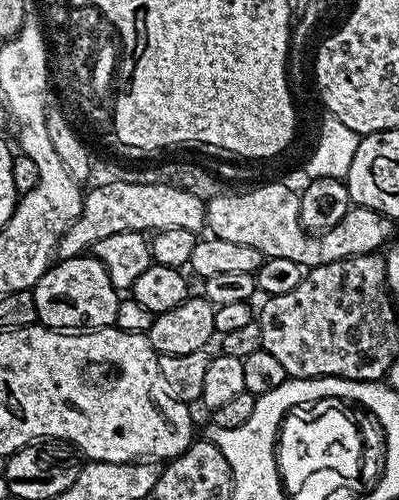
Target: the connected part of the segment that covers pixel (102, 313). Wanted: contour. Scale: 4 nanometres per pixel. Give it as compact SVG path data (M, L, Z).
M93 255L56 260L33 287L38 324L60 331L90 331L114 326L120 290L113 287L105 267Z

